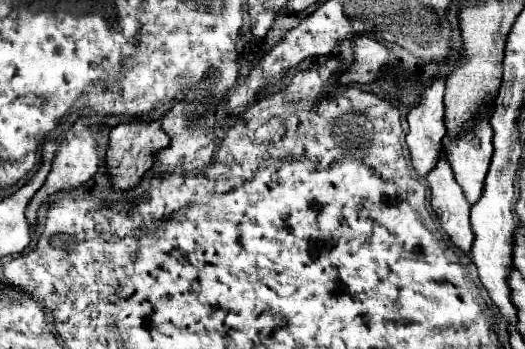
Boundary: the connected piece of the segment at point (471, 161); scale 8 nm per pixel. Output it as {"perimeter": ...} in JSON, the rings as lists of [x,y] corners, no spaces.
{"perimeter":[[[478,120],[470,132],[464,132],[456,138],[444,138],[442,146],[452,172],[466,194],[466,200],[474,204],[484,188],[494,152],[490,120]]]}

